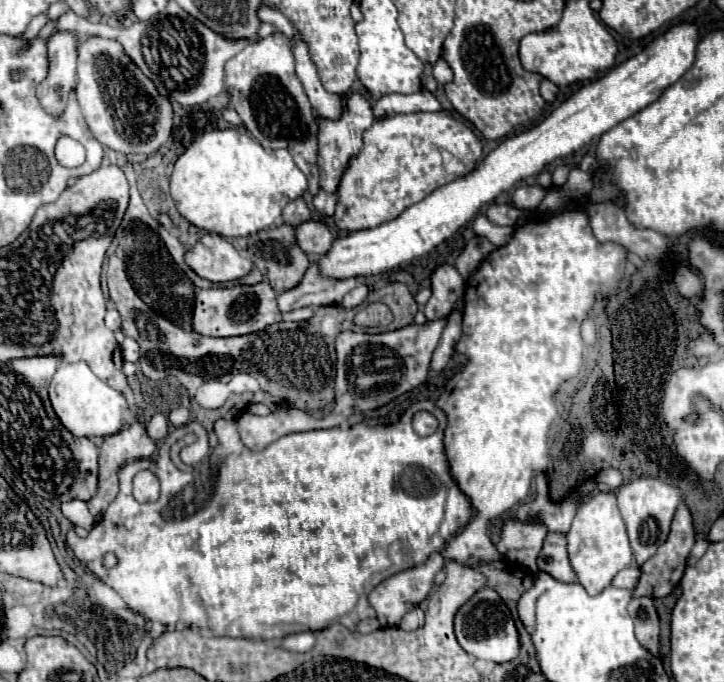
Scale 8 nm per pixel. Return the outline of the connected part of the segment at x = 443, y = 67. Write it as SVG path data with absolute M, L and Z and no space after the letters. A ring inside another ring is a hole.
M439 59L437 63L435 63L435 67L432 69L432 74L435 79L437 79L437 83L447 83L449 79L451 79L451 71L449 71L449 65L443 61L443 59Z

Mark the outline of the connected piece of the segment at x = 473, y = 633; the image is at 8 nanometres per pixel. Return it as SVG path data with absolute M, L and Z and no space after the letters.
M489 587L479 589L467 603L459 607L459 611L455 613L455 637L471 657L493 663L511 661L517 657L519 651L519 635L511 619L511 613L503 599Z

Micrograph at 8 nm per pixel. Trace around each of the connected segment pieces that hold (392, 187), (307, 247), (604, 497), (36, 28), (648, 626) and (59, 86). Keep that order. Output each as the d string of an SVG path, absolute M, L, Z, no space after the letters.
M403 113L385 119L377 119L363 133L361 151L349 159L349 165L343 171L339 189L337 189L337 207L333 221L341 231L361 231L371 229L391 219L397 219L407 207L419 203L435 189L469 175L475 165L481 161L483 149L481 141L459 121L451 119L445 113Z
M305 221L305 223L297 225L295 227L295 237L297 237L297 245L309 257L323 255L325 251L329 251L329 247L333 243L331 231L321 221Z
M599 491L579 503L577 513L573 517L571 529L567 533L567 549L569 549L569 561L577 575L577 581L585 587L589 595L599 595L605 587L611 585L613 577L631 565L633 551L629 545L627 529L621 519L617 497L611 491Z
M39 15L37 19L33 19L33 23L29 23L29 27L27 27L27 31L23 33L23 39L25 41L33 41L37 35L39 35L39 31L41 31L41 27L47 23L47 17L45 15Z
M641 597L629 601L629 615L635 623L637 641L653 655L659 657L659 617L653 599Z
M67 31L53 33L47 43L47 51L49 51L49 75L37 87L37 99L45 109L45 113L61 117L67 105L67 97L77 85L75 35Z

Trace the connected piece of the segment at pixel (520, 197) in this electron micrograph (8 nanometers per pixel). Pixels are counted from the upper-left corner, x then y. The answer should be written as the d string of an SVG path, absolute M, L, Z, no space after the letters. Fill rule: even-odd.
M521 185L517 195L515 195L515 205L517 207L539 207L547 189L539 185Z

